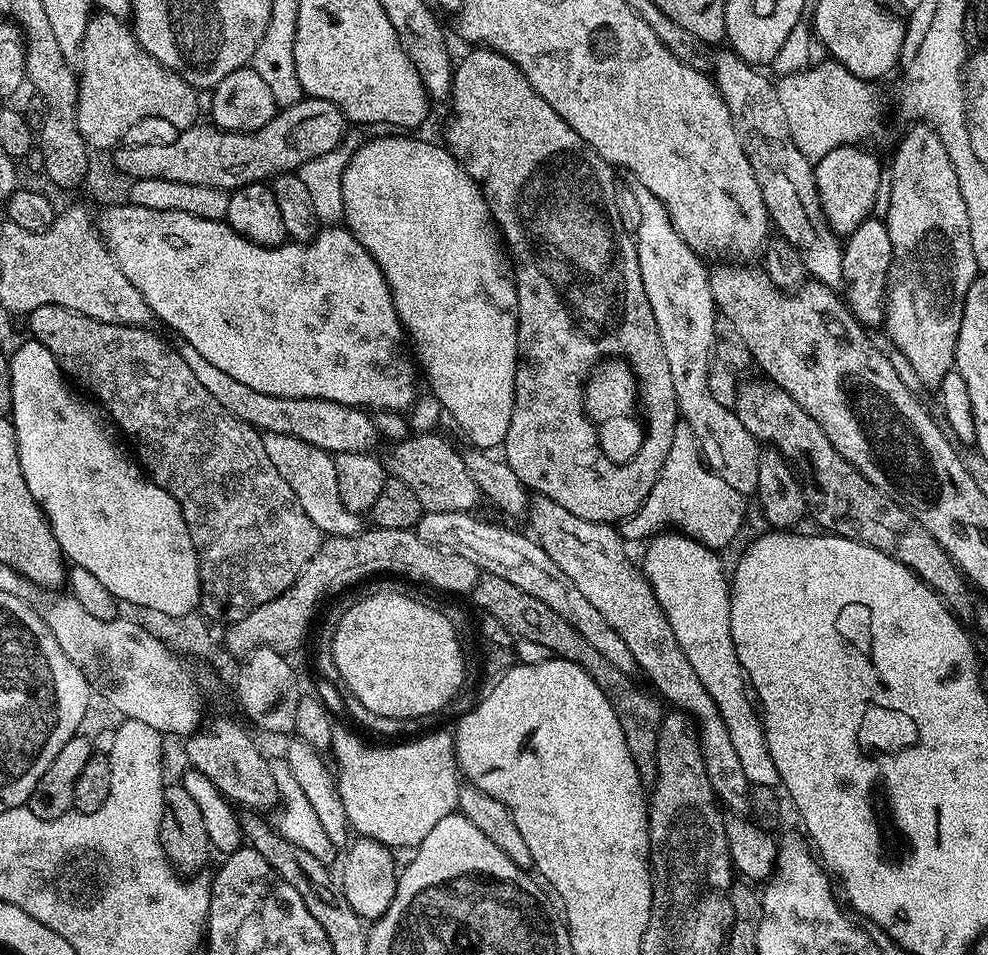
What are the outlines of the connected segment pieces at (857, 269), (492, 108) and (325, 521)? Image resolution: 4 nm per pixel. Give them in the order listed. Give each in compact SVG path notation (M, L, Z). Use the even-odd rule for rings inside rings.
M869 218L843 241L842 294L853 316L867 329L884 323L884 306L888 295L888 271L892 265L892 247L887 223Z
M483 46L473 47L464 57L457 59L452 74L452 121L448 124L448 141L446 147L452 153L452 157L458 161L470 174L474 183L480 185L482 194L488 203L488 209L492 211L492 219L496 221L499 231L502 233L503 243L510 253L510 259L514 267L514 279L516 282L516 325L518 326L518 350L520 359L516 364L516 381L514 382L514 410L510 414L510 430L506 430L506 438L502 445L503 459L507 460L510 470L518 474L518 478L524 484L525 489L533 493L550 498L558 502L570 514L578 518L586 518L590 522L615 525L621 520L635 516L636 511L644 505L644 500L650 494L658 474L662 470L662 462L666 462L666 454L670 454L670 442L674 442L674 430L678 419L676 395L674 394L674 378L670 378L670 365L666 362L666 354L662 354L662 338L658 338L658 322L654 322L654 310L650 310L650 298L646 298L646 286L642 286L642 274L638 270L638 254L636 253L635 239L630 235L626 227L626 221L616 204L618 184L612 181L613 165L602 159L590 145L582 139L571 126L564 121L530 86L530 82L510 62L508 56L495 52L493 48ZM600 340L616 340L617 357L626 357L633 375L638 381L638 400L648 411L646 417L646 435L641 442L641 449L627 464L615 464L603 453L599 446L599 438L596 434L597 425L594 424L584 411L584 390L590 373L601 363L600 355L604 352L604 344Z
M263 433L266 455L274 462L274 470L286 478L290 490L294 490L294 498L298 498L298 506L306 510L306 518L314 522L314 526L325 537L355 536L361 531L361 517L352 512L342 502L338 490L338 474L333 453L324 452L318 446L310 446L290 434Z

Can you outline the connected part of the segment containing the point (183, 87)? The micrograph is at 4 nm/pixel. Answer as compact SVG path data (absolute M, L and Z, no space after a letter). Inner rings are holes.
M108 12L93 15L86 26L85 38L79 50L78 87L76 90L76 117L78 130L82 138L88 143L89 149L117 147L120 135L127 128L135 126L139 120L147 116L157 116L168 124L173 124L176 130L193 127L197 123L200 108L196 105L197 89L187 84L177 72L162 67L150 54L141 50L140 43L132 33L131 27L121 17L111 16Z

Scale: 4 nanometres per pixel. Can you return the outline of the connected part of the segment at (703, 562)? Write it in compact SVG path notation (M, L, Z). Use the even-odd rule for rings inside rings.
M664 530L653 535L646 547L642 563L644 577L674 630L674 638L682 654L686 654L690 666L696 668L702 686L706 686L710 698L714 698L726 722L726 730L730 730L734 750L738 750L738 759L742 761L742 770L746 770L749 785L775 789L780 784L780 775L774 766L774 758L770 758L764 726L754 707L746 673L732 641L730 580L726 572L724 576L724 568L716 557L719 555L676 530Z

